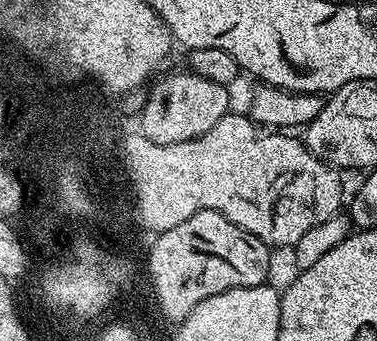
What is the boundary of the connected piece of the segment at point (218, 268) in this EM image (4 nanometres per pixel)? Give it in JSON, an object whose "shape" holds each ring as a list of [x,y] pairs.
{"shape":[[[213,210],[194,212],[190,220],[182,220],[182,224],[174,224],[174,228],[155,235],[151,240],[153,242],[148,250],[146,274],[154,286],[156,302],[160,306],[160,314],[165,323],[183,322],[186,316],[190,316],[194,307],[202,304],[202,300],[210,296],[218,296],[230,288],[239,286],[263,286],[269,281],[268,269],[272,266],[272,258],[268,255],[271,254],[270,247],[262,240],[258,240],[258,236],[246,233],[242,228],[238,228],[238,224],[226,220],[226,216]]]}

